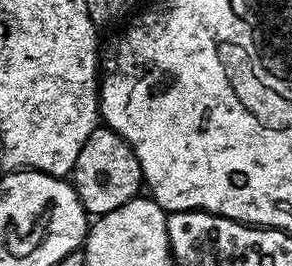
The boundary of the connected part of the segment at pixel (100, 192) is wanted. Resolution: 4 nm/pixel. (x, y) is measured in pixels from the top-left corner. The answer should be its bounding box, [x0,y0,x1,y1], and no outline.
[72,127,144,215]

